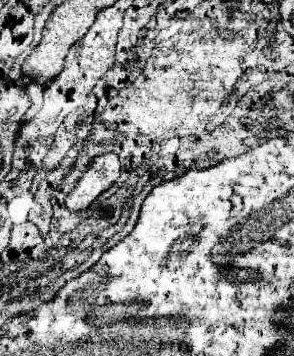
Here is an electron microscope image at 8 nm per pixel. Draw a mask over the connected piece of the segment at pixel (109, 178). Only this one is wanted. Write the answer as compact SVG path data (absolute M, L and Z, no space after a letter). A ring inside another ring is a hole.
M113 152L97 156L89 166L89 170L83 174L83 178L77 182L77 186L69 192L65 206L71 212L87 210L101 192L105 192L109 186L117 182L119 174L121 174L121 164Z

